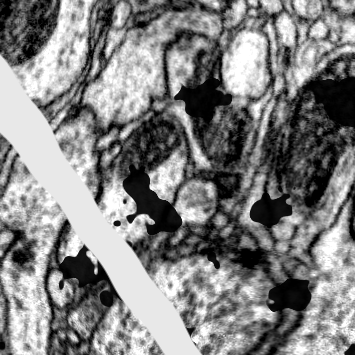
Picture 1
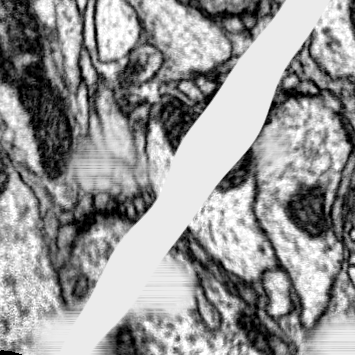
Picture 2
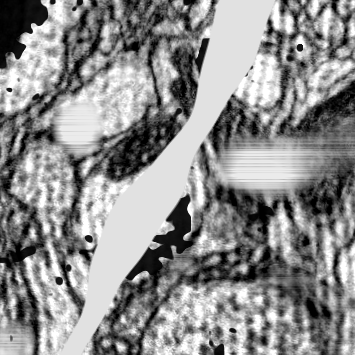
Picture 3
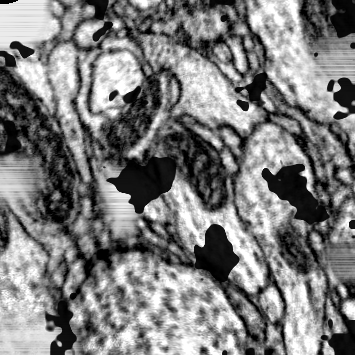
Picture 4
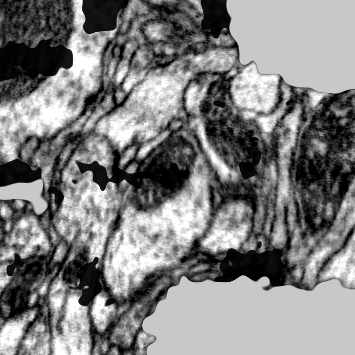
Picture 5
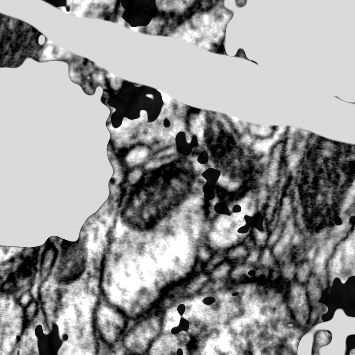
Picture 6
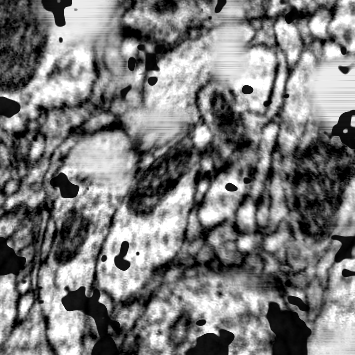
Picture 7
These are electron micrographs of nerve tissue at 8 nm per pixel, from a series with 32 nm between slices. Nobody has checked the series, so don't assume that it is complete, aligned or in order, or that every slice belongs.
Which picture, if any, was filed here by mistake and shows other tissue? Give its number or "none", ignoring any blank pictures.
none

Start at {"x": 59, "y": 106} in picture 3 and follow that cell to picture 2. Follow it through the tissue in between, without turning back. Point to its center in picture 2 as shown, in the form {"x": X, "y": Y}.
{"x": 195, "y": 49}

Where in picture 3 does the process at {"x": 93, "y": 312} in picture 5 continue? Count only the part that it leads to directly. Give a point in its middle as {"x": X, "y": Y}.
{"x": 80, "y": 277}

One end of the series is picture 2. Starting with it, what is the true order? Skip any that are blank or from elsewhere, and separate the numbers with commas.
2, 7, 6, 4, 5, 1, 3

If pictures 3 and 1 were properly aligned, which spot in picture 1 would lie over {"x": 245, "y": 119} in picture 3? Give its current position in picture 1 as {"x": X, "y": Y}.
{"x": 236, "y": 115}

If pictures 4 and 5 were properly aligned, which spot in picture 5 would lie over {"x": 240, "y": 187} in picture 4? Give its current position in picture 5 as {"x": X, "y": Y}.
{"x": 117, "y": 192}

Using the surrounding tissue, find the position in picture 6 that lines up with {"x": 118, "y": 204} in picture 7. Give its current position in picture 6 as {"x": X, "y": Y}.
{"x": 111, "y": 220}

